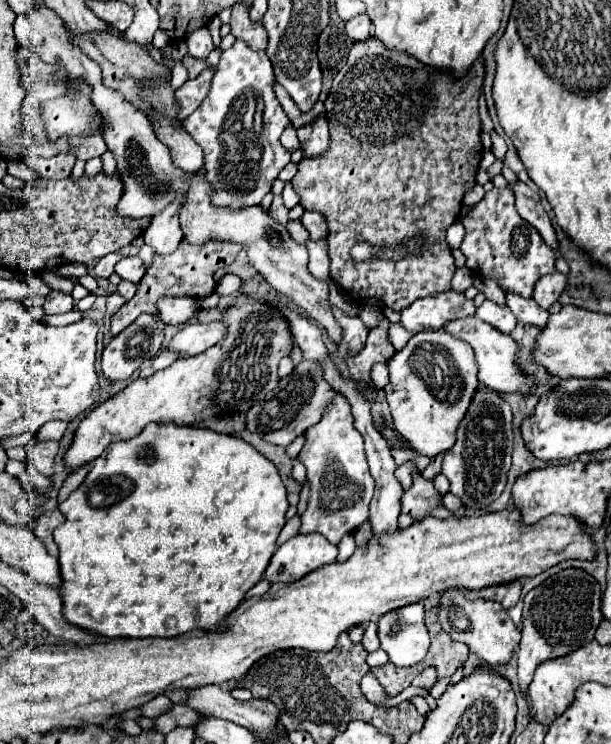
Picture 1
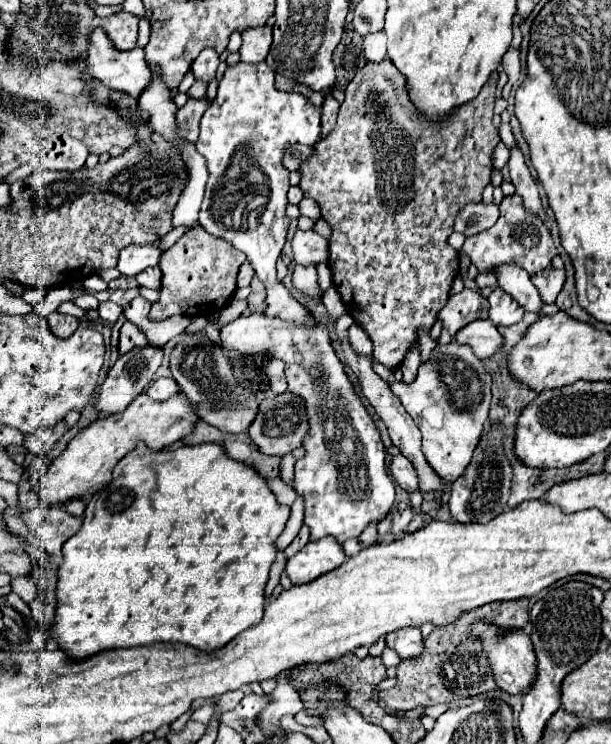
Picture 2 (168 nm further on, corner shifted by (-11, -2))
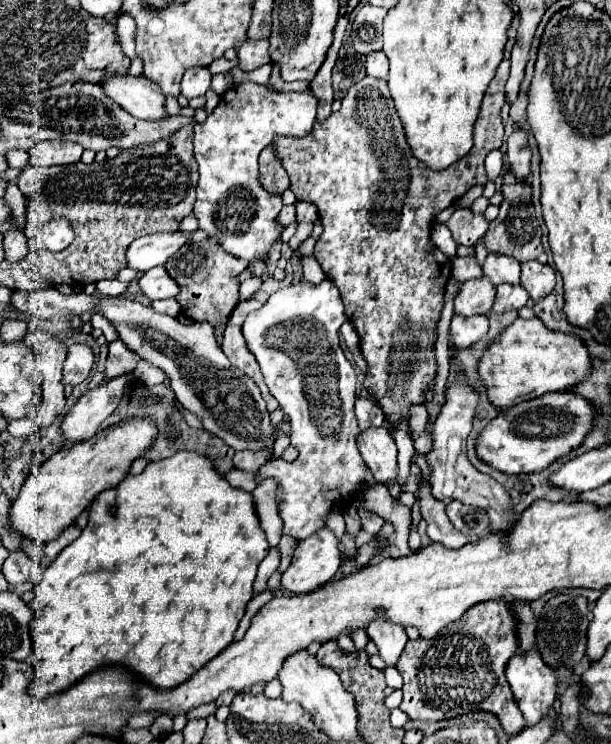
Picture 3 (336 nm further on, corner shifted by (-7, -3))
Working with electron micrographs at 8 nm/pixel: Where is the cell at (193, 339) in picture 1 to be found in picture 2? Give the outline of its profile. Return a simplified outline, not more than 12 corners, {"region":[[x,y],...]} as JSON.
{"region":[[257,310],[221,346],[283,360],[305,402],[293,490],[311,540],[395,502],[385,446],[327,326]]}

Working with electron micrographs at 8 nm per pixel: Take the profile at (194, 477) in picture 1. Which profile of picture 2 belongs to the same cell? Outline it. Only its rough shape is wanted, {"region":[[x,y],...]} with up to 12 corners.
{"region":[[219,446],[151,452],[63,544],[79,662],[263,618],[289,520]]}

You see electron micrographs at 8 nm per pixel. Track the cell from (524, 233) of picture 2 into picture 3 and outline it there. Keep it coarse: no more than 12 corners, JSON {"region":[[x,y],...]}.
{"region":[[503,177],[487,253],[517,261],[543,253],[531,185]]}

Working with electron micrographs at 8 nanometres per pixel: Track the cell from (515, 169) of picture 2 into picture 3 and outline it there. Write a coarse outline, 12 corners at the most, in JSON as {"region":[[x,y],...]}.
{"region":[[517,129],[507,139],[509,171],[527,181],[531,151],[527,133]]}

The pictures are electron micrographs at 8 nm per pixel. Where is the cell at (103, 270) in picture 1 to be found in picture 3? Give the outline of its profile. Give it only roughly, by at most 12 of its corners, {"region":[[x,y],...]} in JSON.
{"region":[[175,231],[135,239],[127,267],[145,273],[187,243]]}

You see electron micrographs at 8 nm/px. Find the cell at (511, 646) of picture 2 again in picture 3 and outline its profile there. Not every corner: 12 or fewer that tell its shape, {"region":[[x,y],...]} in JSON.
{"region":[[537,651],[507,663],[507,683],[527,725],[557,699],[557,675]]}

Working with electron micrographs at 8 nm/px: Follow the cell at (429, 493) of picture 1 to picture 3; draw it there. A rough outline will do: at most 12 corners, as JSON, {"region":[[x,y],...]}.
{"region":[[385,429],[359,435],[359,451],[379,483],[395,481],[397,449]]}

